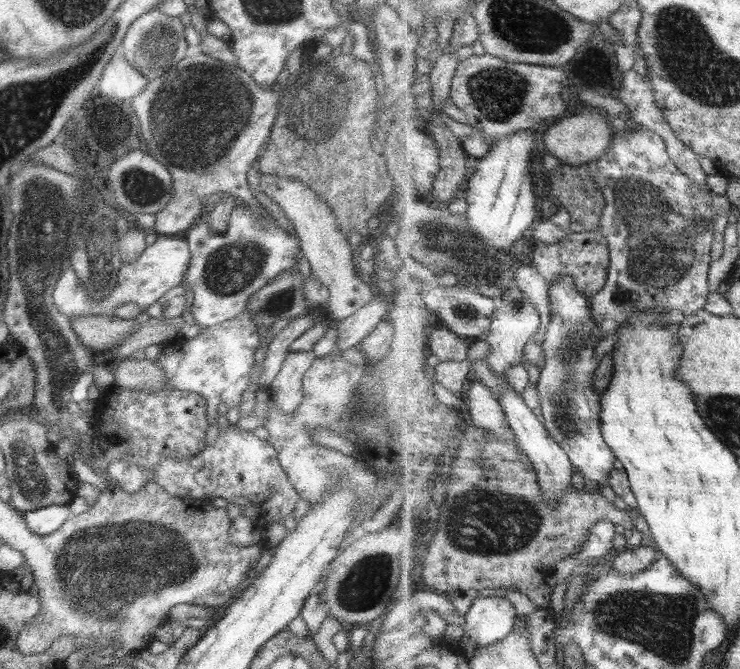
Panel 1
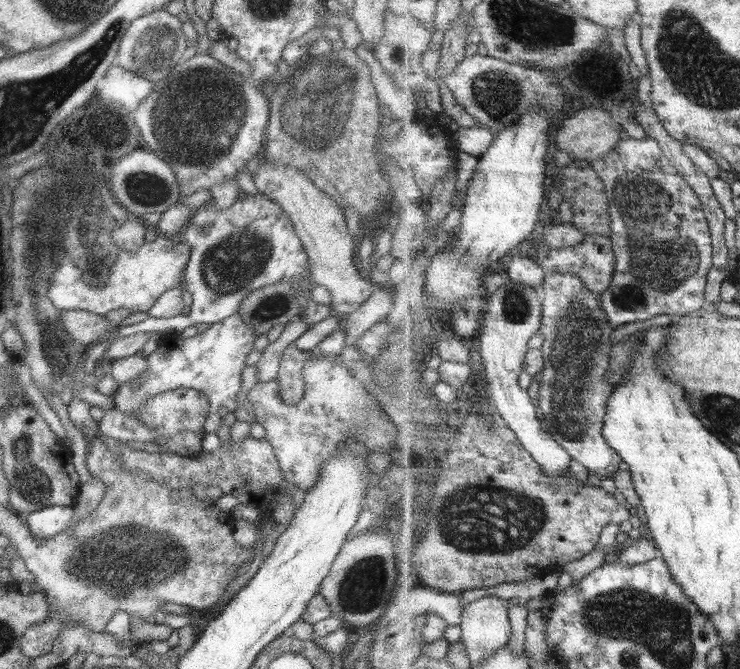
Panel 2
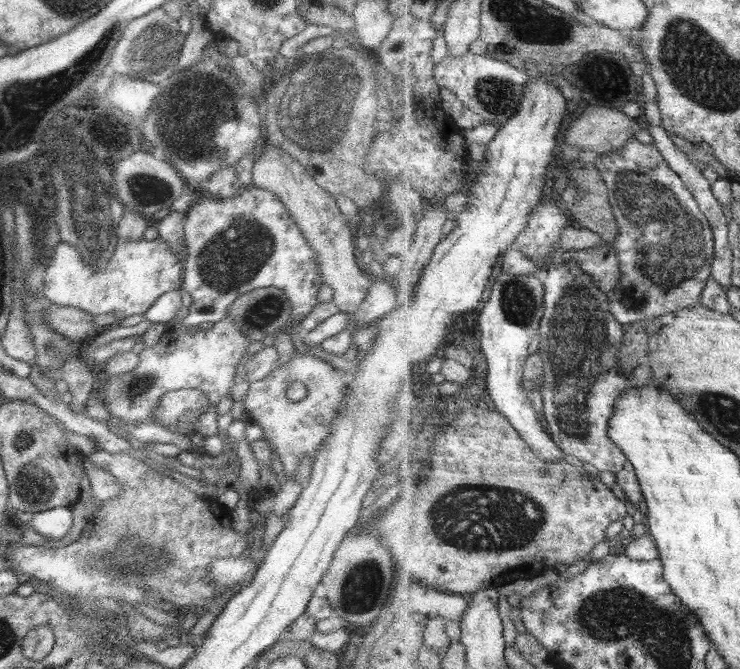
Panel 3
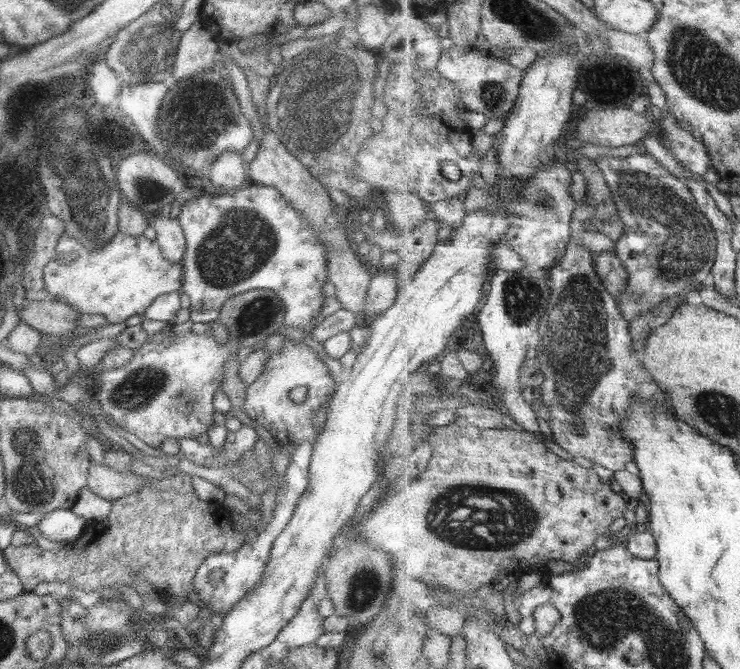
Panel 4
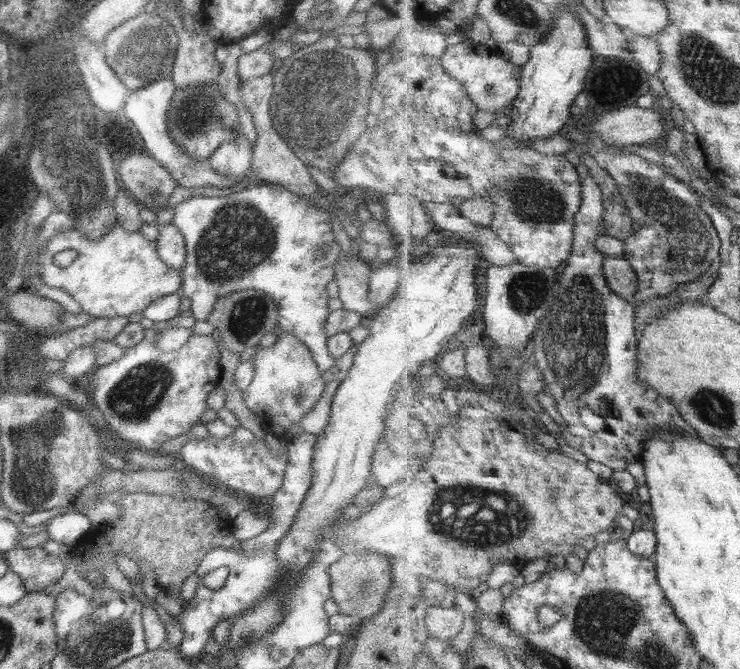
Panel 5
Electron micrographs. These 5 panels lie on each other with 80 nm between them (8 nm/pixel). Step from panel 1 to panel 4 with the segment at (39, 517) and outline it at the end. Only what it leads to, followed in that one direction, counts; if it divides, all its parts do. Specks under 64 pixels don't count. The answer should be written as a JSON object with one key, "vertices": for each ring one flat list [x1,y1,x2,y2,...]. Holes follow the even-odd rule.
{"vertices":[[57,509,41,515,33,529,34,534,51,542,75,541,82,534,87,522,69,509]]}

